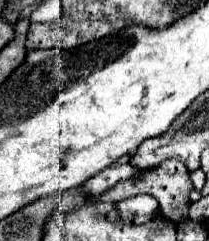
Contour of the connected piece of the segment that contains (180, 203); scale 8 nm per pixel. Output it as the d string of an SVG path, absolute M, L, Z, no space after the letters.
M164 160L162 164L158 164L158 166L154 166L154 168L140 170L140 172L136 172L136 176L118 182L116 186L112 186L112 188L106 190L104 194L100 194L98 202L118 204L120 200L126 200L126 198L136 196L136 194L150 194L150 196L154 196L154 198L160 202L162 214L164 214L168 220L180 222L180 220L184 220L184 218L188 218L188 206L190 206L188 194L190 194L190 190L192 190L192 180L190 180L188 168L186 168L182 162L178 162L178 160Z

